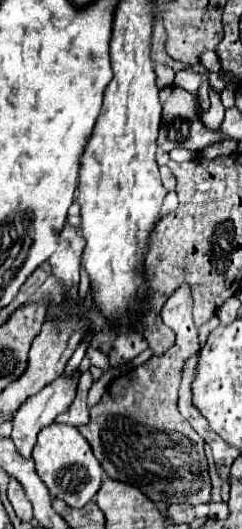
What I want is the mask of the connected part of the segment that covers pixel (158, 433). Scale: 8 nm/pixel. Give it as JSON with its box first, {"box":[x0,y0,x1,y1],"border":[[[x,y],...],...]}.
{"box":[79,285,211,507],"border":[[[189,285],[179,287],[165,301],[165,305],[161,309],[161,317],[163,317],[163,323],[175,331],[175,335],[177,335],[175,345],[165,355],[151,357],[147,363],[113,379],[109,389],[105,391],[103,399],[95,407],[91,407],[89,423],[79,427],[79,431],[89,441],[95,457],[99,459],[101,467],[107,471],[109,477],[137,485],[151,501],[191,503],[197,507],[201,503],[209,503],[209,491],[211,491],[209,477],[201,477],[201,471],[199,471],[201,465],[205,465],[205,475],[207,475],[203,439],[189,425],[189,421],[181,417],[181,413],[177,409],[177,389],[179,389],[179,381],[181,381],[181,367],[189,355],[197,355],[197,351],[199,351],[199,331],[191,317],[191,305],[193,305],[193,299],[191,299]]]}

